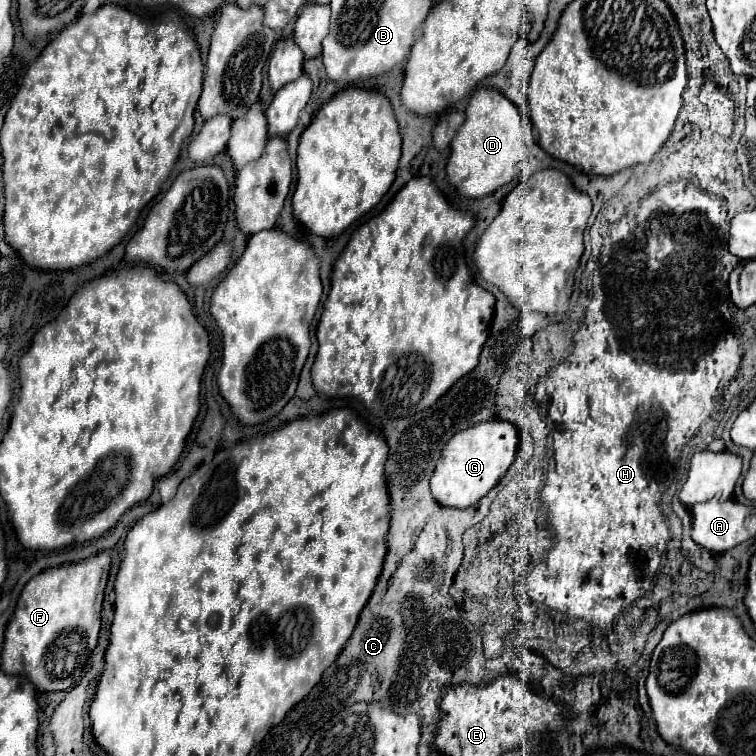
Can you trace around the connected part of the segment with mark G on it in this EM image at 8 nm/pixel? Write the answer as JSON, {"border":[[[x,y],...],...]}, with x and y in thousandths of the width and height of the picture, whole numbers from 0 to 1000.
{"border":[[[653,554],[653,557],[643,557],[643,560],[635,560],[635,562],[627,562],[627,565],[619,565],[608,573],[603,573],[587,589],[585,604],[577,612],[574,628],[569,634],[569,649],[571,649],[574,660],[587,671],[606,671],[608,673],[608,671],[630,668],[664,634],[664,628],[672,623],[675,612],[683,604],[683,594],[685,594],[685,567],[672,557]]]}

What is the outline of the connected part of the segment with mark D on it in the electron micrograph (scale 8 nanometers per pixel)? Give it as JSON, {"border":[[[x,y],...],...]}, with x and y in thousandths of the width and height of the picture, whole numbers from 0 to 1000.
{"border":[[[635,115],[627,120],[616,160],[598,184],[598,202],[590,218],[593,239],[611,261],[635,263],[651,258],[659,247],[675,242],[698,218],[698,202],[690,179],[690,152],[685,142],[659,118]]]}

